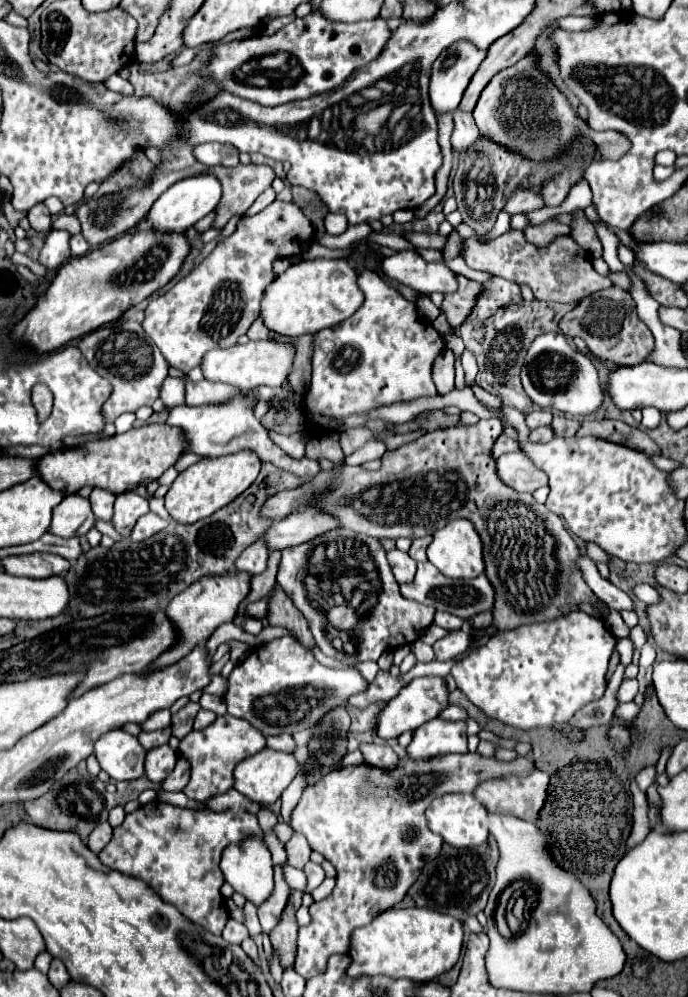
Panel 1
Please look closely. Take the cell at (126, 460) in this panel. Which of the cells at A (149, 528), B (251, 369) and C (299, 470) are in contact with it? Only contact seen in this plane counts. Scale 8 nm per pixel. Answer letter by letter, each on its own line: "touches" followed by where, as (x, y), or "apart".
A: apart
B: apart
C: touches (182, 434)

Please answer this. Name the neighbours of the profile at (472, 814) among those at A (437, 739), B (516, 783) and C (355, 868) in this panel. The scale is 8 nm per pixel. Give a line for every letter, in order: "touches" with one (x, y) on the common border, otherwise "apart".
A: apart
B: touches (481, 803)
C: touches (432, 802)

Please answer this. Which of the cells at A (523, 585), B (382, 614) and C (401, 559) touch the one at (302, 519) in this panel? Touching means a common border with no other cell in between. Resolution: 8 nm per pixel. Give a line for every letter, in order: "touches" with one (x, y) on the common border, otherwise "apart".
A: touches (307, 509)
B: touches (310, 540)
C: apart

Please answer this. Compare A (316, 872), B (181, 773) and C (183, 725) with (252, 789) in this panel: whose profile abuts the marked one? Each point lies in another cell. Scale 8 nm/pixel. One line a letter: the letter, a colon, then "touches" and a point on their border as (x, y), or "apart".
A: apart
B: apart
C: apart

